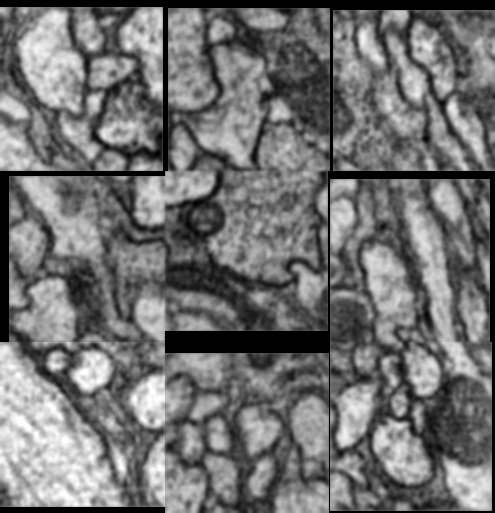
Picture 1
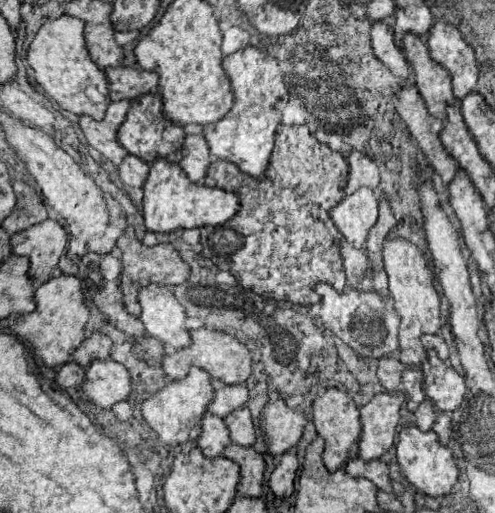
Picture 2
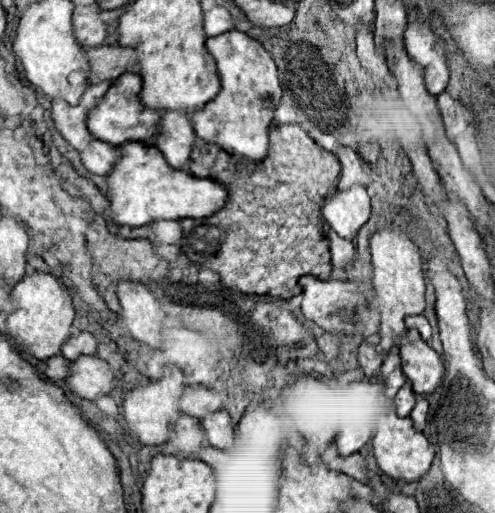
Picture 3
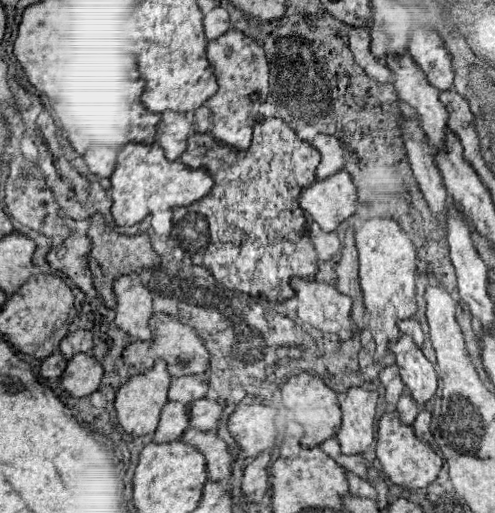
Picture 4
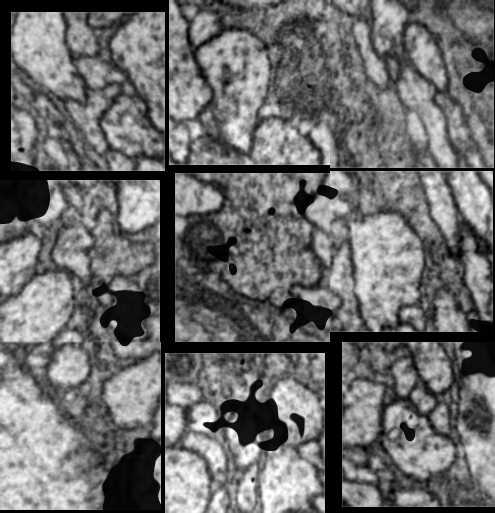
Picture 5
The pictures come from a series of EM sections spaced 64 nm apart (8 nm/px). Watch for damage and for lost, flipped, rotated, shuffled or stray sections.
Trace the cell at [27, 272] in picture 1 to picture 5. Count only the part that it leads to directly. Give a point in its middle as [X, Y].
[13, 264]

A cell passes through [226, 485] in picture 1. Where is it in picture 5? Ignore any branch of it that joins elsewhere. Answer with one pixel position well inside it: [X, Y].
[213, 452]

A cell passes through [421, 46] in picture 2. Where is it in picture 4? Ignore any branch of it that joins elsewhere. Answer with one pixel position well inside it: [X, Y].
[411, 86]

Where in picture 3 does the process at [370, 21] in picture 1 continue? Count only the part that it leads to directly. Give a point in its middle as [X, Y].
[366, 52]

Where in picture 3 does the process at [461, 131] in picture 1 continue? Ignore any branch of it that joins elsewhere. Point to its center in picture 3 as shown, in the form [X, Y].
[457, 120]

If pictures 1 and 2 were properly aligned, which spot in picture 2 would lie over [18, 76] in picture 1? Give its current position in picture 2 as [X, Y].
[36, 84]

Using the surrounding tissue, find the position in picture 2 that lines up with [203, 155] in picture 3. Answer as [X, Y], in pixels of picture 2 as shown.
[215, 168]

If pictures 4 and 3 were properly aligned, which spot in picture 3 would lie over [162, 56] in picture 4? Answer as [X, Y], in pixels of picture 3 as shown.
[159, 49]

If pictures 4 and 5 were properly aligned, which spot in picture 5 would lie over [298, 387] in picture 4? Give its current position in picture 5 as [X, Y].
[285, 394]

